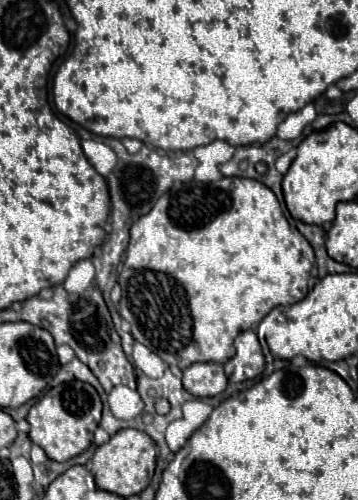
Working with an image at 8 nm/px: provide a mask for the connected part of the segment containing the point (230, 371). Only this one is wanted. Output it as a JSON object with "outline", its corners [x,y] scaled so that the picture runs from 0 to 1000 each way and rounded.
{"outline":[[[707,660],[673,664],[656,676],[656,700],[656,712],[628,728],[628,748],[645,764],[684,764],[735,744],[740,716],[718,668]]]}

